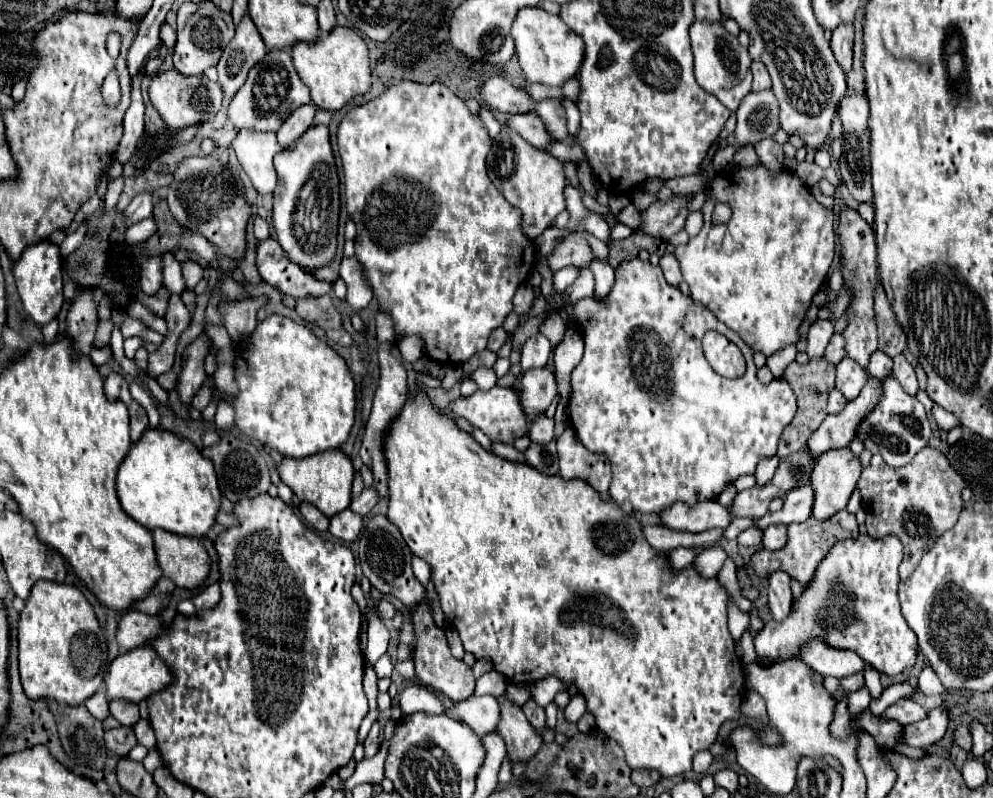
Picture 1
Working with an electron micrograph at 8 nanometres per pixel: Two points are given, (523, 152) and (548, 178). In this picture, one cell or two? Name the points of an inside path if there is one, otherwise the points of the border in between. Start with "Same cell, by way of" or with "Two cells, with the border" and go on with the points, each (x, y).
Same cell, by way of (532, 171)

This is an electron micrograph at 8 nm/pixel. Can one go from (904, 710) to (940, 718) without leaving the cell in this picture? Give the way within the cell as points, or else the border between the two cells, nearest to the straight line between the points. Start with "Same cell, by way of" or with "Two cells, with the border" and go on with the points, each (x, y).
Two cells, with the border (901, 729), (909, 727), (910, 725), (918, 723), (918, 721), (924, 719), (924, 717), (926, 717), (927, 715), (928, 709)

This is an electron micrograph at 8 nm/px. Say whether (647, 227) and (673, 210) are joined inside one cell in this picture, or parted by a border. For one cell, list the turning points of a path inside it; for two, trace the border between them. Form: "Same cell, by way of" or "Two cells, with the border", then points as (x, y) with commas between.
Same cell, by way of (659, 218)

